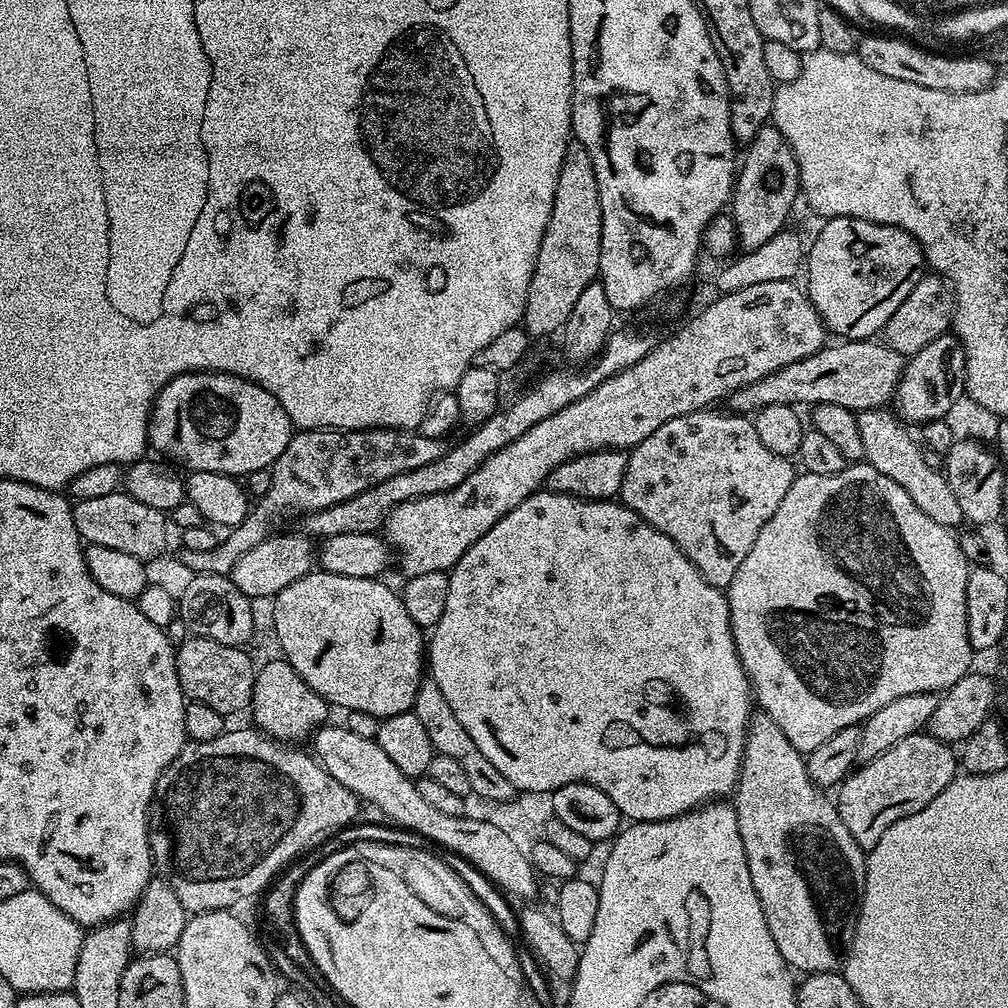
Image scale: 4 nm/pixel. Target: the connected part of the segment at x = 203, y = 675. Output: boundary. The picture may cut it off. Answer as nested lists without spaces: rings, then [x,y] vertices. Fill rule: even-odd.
[[[192,636],[184,645],[179,645],[176,648],[176,669],[178,670],[178,682],[182,686],[185,697],[189,701],[197,700],[218,710],[218,714],[222,714],[226,718],[232,718],[235,712],[240,712],[243,708],[245,711],[252,703],[256,668],[244,651],[243,647],[226,646],[222,642],[214,642],[201,636]]]

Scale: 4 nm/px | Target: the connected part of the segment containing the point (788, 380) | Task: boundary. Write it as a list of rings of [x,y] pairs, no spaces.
[[[876,338],[870,340],[841,339],[839,342],[832,343],[819,348],[814,354],[810,354],[798,362],[790,362],[790,366],[786,366],[750,386],[742,386],[738,391],[727,397],[727,407],[737,414],[755,414],[761,412],[766,406],[833,404],[834,406],[846,406],[850,411],[857,413],[891,405],[898,382],[904,373],[905,357],[900,356],[898,350],[890,350],[888,344]]]

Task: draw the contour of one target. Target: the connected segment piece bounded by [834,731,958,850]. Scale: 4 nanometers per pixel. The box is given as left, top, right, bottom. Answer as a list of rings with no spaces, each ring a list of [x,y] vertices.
[[[927,731],[915,732],[910,738],[902,738],[898,746],[890,746],[886,754],[878,754],[878,758],[849,772],[835,789],[834,803],[854,842],[862,849],[871,850],[894,822],[902,822],[902,818],[918,814],[922,806],[930,806],[957,775],[958,756],[953,745],[943,744]]]

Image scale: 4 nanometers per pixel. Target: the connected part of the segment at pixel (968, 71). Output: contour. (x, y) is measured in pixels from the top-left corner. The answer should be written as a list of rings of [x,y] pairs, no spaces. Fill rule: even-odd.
[[[896,34],[880,35],[884,36],[861,35],[854,52],[862,58],[862,62],[866,62],[866,66],[870,66],[870,70],[878,70],[878,74],[886,74],[886,78],[898,78],[901,82],[914,82],[918,86],[930,86],[930,90],[943,92],[967,92],[972,87],[977,90],[984,81],[984,67],[976,64],[977,59],[971,54],[939,56],[936,52],[927,52],[927,47],[913,43],[911,39]]]

